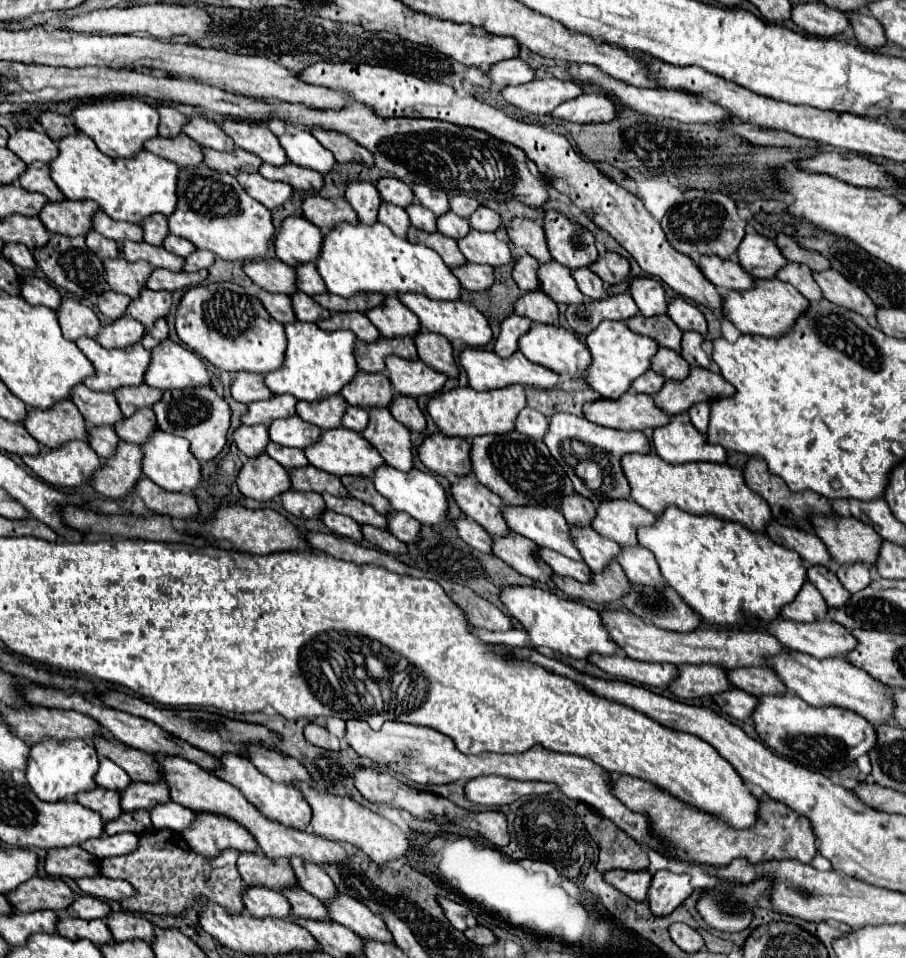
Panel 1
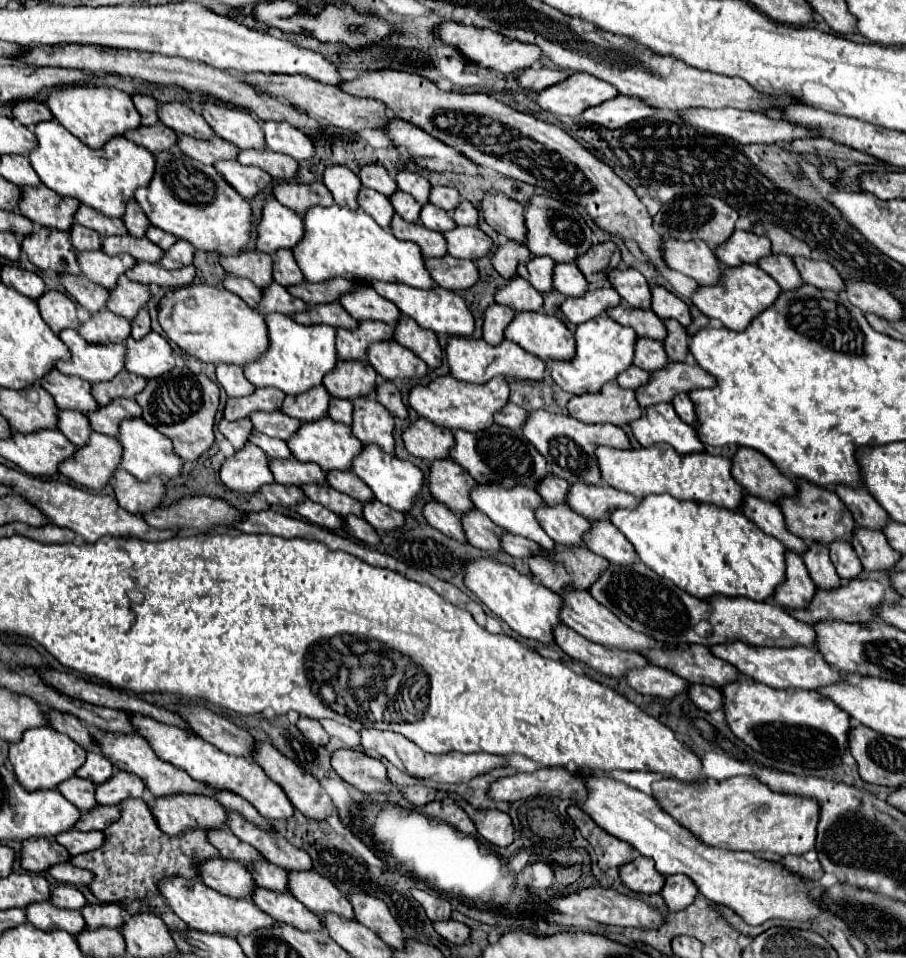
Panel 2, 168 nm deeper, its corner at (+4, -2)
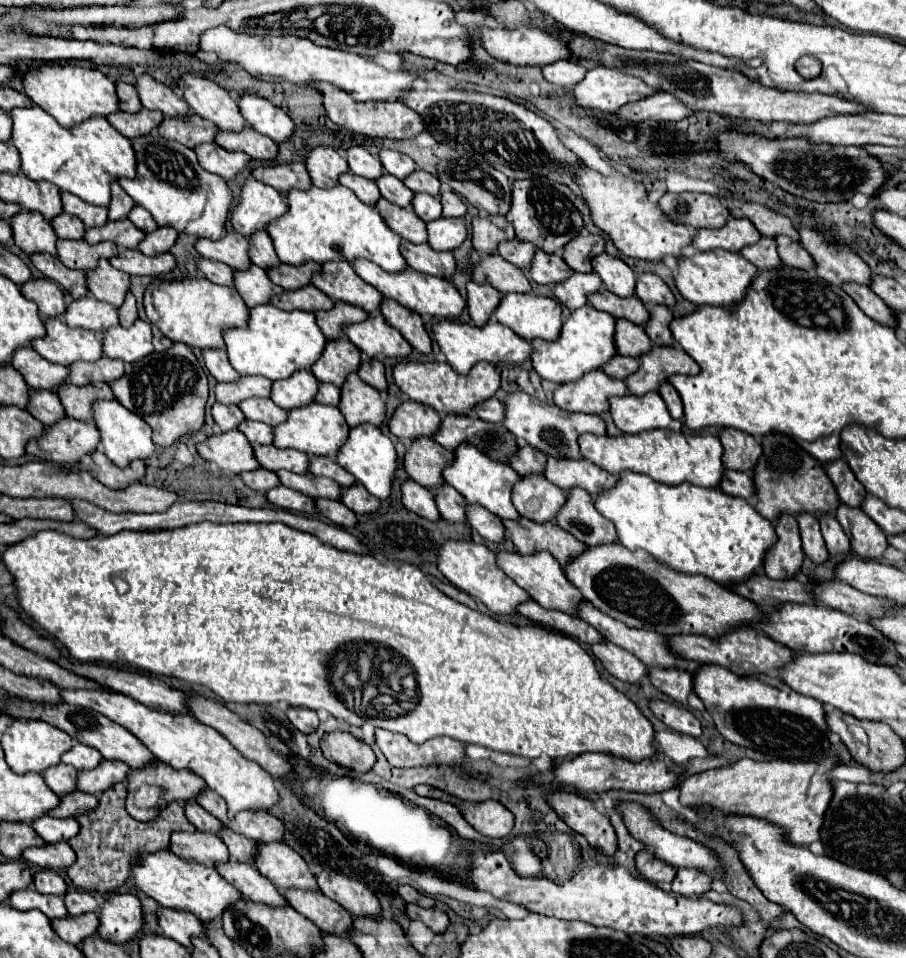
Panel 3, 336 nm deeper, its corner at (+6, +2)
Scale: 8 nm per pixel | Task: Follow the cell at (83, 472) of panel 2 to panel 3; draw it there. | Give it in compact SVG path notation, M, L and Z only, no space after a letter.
M64 416L52 426L44 428L44 434L32 438L26 446L28 454L56 464L70 464L82 456L94 452L100 444L100 434L94 424Z

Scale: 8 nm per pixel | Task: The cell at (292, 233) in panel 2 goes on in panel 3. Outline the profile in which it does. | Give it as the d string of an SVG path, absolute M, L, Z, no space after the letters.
M252 176L242 184L238 204L232 208L232 226L242 236L250 238L256 230L266 230L266 224L288 210L286 200L272 186L254 180Z

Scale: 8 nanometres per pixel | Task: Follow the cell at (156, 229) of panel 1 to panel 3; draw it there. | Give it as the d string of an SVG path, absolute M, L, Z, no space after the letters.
M118 182L110 184L110 192L112 192L112 200L108 204L108 218L110 220L122 220L128 216L128 212L134 208L132 198L120 188Z

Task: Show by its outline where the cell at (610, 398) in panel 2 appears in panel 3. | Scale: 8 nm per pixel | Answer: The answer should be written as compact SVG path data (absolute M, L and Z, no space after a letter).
M592 370L574 384L560 384L554 390L554 404L568 412L602 414L608 412L608 396L624 394L628 394L628 388L622 380L610 378L602 370Z

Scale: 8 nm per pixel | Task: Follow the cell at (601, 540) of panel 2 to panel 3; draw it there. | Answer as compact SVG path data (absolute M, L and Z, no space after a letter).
M572 488L566 492L566 502L556 514L556 522L586 546L616 542L614 524L596 512L592 496L582 488Z

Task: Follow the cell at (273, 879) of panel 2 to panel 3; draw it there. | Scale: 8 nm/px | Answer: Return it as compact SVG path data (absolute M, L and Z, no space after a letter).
M226 826L220 830L220 836L222 836L224 844L228 846L232 858L236 858L236 860L240 860L240 862L248 862L248 864L252 864L256 844L252 844L250 838L246 838L244 834L232 832L232 830L226 828Z

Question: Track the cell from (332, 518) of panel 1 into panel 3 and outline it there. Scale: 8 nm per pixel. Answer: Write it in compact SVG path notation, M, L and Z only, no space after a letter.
M276 486L276 488L268 490L266 498L274 506L290 510L290 512L302 512L302 514L314 514L316 512L314 500L310 496L296 492L296 490L290 490L290 488L284 488L284 486Z

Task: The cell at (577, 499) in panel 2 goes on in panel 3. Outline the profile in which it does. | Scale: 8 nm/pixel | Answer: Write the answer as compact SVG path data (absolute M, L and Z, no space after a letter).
M546 456L544 476L562 490L580 486L580 488L588 490L592 496L604 488L612 488L616 482L616 478L610 472L604 472L602 468L598 468L596 464L592 464L584 458L572 460L572 458Z

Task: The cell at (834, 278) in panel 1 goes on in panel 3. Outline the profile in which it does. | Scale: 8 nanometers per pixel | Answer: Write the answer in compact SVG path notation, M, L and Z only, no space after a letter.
M774 236L774 240L776 240L776 248L780 252L780 260L784 264L800 268L800 270L814 270L812 256L808 256L808 252L804 250L804 246L798 240L792 240L788 236Z

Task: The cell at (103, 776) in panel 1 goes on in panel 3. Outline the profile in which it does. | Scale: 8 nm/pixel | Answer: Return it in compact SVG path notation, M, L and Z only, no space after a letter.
M76 742L62 756L62 762L74 766L76 770L92 770L92 768L96 768L96 764L100 764L100 760L102 760L102 756L100 756L100 752L96 752L96 748L90 748L80 742Z

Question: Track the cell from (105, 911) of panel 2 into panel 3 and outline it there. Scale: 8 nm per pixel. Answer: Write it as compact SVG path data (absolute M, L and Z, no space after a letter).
M68 890L64 896L64 904L68 914L72 916L80 916L84 912L98 912L96 898L84 890Z

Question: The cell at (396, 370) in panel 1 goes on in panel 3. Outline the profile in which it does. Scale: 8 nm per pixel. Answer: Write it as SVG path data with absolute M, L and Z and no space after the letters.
M370 312L364 322L348 324L344 334L370 358L404 358L412 352L412 346L384 320L380 312Z

